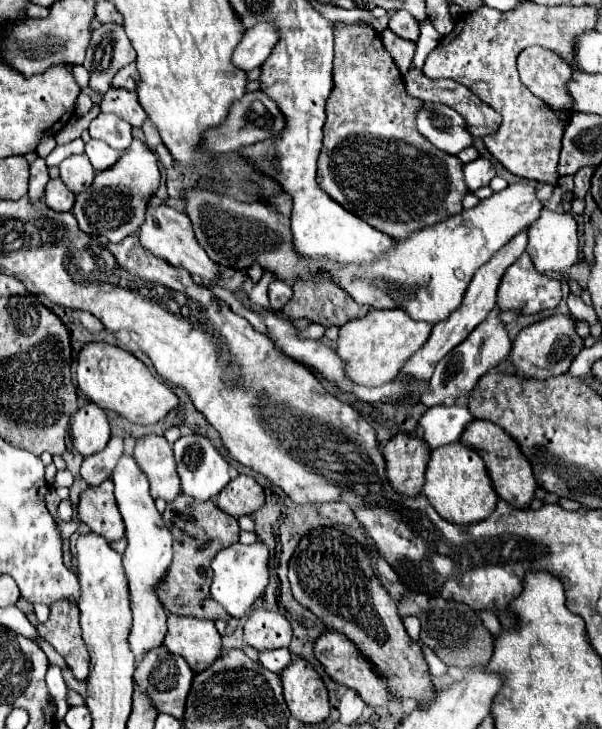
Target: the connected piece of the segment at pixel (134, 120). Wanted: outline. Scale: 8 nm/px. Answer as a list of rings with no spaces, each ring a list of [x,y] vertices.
[[[111,88],[101,102],[101,110],[103,112],[113,112],[119,118],[123,118],[125,122],[129,122],[133,128],[141,128],[143,122],[147,120],[145,110],[141,108],[137,94],[135,92],[127,92],[121,88]]]

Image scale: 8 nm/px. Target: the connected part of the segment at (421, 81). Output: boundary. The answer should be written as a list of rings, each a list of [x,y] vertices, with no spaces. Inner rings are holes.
[[[411,68],[411,70],[403,76],[403,80],[405,80],[405,88],[407,88],[407,92],[409,92],[411,96],[421,98],[423,102],[427,102],[427,100],[429,100],[429,102],[441,102],[441,104],[447,104],[447,106],[451,106],[453,110],[457,110],[457,112],[467,120],[469,130],[471,130],[471,134],[475,136],[473,146],[481,152],[483,158],[493,160],[493,156],[489,154],[489,150],[485,148],[485,144],[481,142],[481,138],[485,138],[487,134],[493,134],[493,132],[499,128],[499,120],[493,118],[493,110],[491,110],[485,102],[481,102],[477,96],[473,96],[463,84],[459,84],[459,82],[455,82],[455,80],[431,80],[431,78],[427,78],[427,76],[425,76],[421,70],[417,70],[417,68]]]

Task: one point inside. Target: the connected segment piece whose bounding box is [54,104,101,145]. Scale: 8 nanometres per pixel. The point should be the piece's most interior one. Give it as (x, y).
(70, 132)

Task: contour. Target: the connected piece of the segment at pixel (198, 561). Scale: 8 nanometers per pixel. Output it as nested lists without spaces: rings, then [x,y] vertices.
[[[179,494],[173,502],[167,504],[163,512],[163,520],[173,534],[173,564],[169,568],[167,578],[157,586],[159,600],[163,602],[167,612],[193,616],[201,620],[229,620],[227,610],[211,598],[211,560],[223,548],[235,544],[239,540],[239,524],[237,518],[227,516],[217,508],[215,502],[199,502],[191,496]]]

